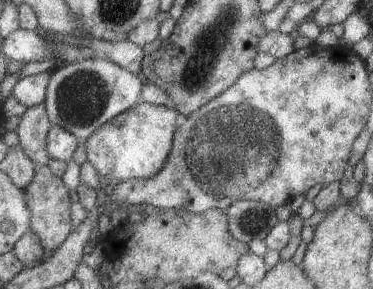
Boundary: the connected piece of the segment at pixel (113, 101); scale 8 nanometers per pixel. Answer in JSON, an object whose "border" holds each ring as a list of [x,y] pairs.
{"border":[[[105,57],[66,62],[50,70],[43,104],[51,124],[85,141],[102,123],[132,108],[140,97],[140,79]]]}

